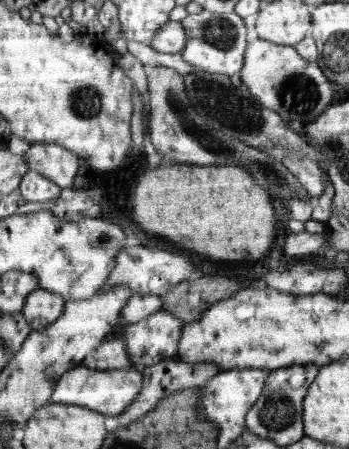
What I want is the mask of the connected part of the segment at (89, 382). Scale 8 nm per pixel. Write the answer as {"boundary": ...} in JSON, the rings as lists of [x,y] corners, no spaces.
{"boundary":[[[81,364],[60,378],[51,401],[55,404],[84,407],[108,415],[110,420],[117,420],[120,415],[124,415],[124,409],[132,405],[133,399],[142,393],[142,387],[144,376],[140,369],[94,371]]]}

